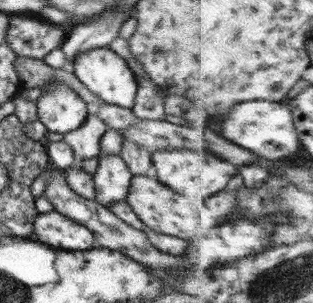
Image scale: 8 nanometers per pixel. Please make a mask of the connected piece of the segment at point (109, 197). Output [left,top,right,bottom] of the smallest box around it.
[94,156,132,207]

